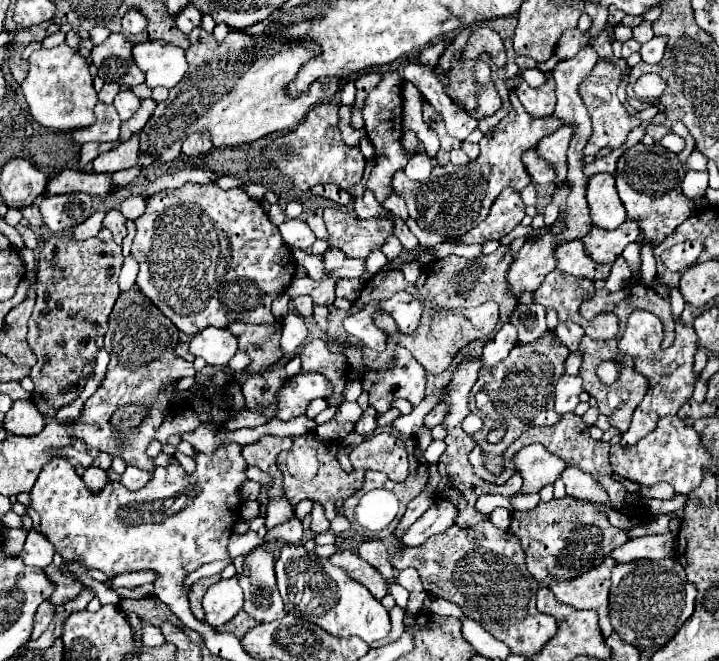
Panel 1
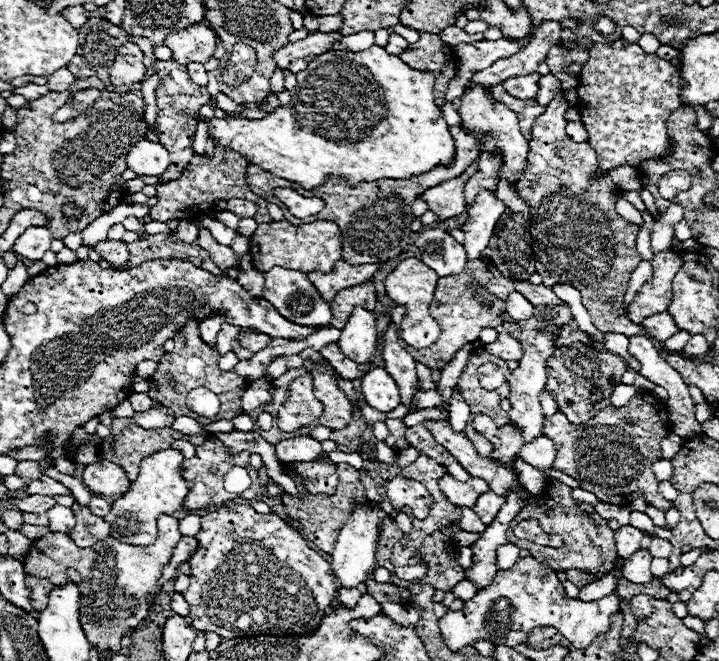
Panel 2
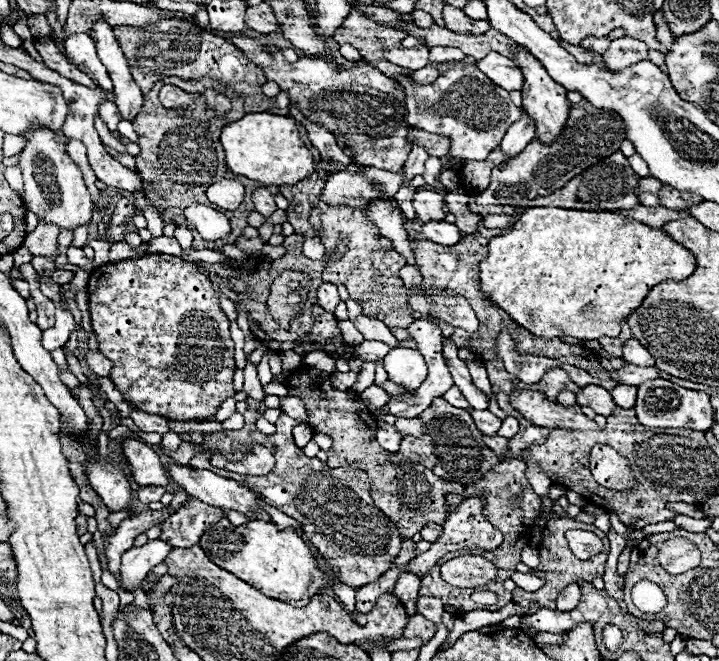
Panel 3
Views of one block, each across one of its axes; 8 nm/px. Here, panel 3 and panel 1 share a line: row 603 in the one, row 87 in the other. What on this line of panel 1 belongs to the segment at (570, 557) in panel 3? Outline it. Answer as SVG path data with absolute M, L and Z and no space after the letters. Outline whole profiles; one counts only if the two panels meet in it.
M520 80L520 86L514 92L532 118L550 116L554 112L554 106L556 106L554 80L546 80L540 88L530 88L524 80Z

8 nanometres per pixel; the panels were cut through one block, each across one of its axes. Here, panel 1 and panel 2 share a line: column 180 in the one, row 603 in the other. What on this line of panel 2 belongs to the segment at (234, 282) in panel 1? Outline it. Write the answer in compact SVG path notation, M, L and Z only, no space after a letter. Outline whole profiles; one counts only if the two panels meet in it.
M232 504L222 506L202 516L202 530L196 536L202 540L202 548L190 558L190 586L184 592L184 600L190 608L190 624L200 632L216 632L222 638L246 638L246 636L302 636L318 630L326 608L336 598L338 580L330 570L330 564L308 546L298 530L288 526L276 514L258 514L252 506Z

